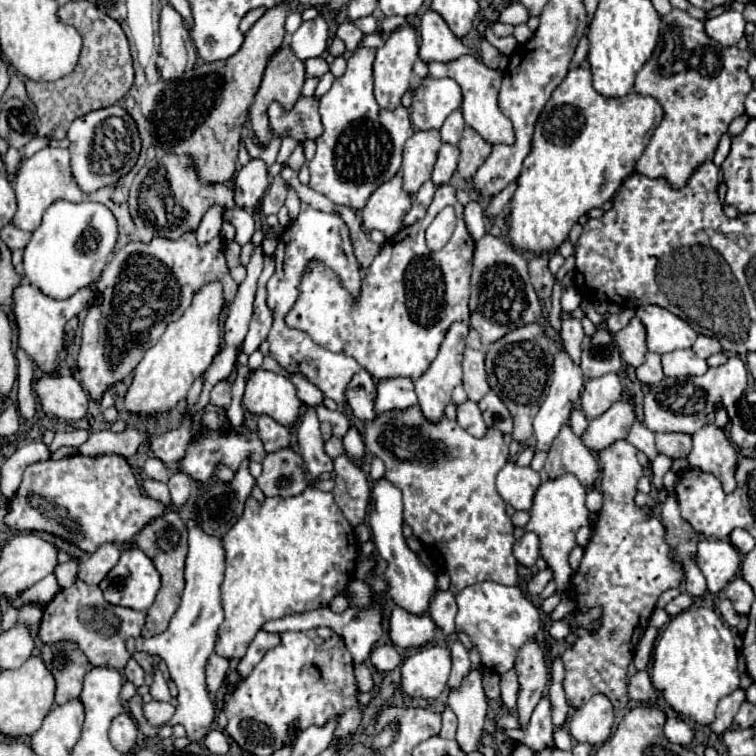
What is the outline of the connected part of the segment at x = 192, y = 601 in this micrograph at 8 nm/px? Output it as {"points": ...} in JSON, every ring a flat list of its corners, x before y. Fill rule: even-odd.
{"points":[[197,520,187,522,189,530,189,554,185,564,185,590,181,596,181,606,169,622,169,628,153,638,137,638,137,650,147,650,149,654,159,654,171,678,179,690,179,704,175,716,169,720,169,726,181,724,189,726,189,738,201,740,215,720,215,706,207,692,205,682,205,664,207,658,215,650,217,628,223,622,223,608,221,608,221,582,225,572,225,548,221,538,209,536,199,528]]}

